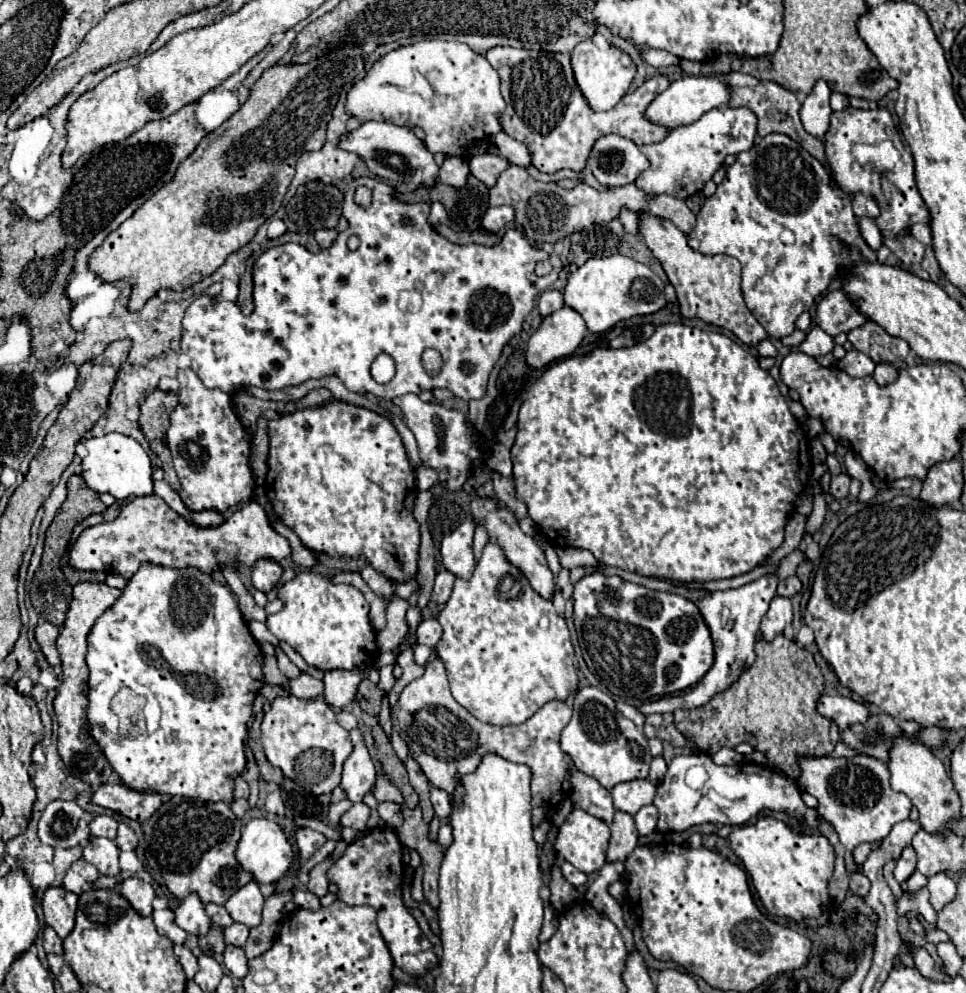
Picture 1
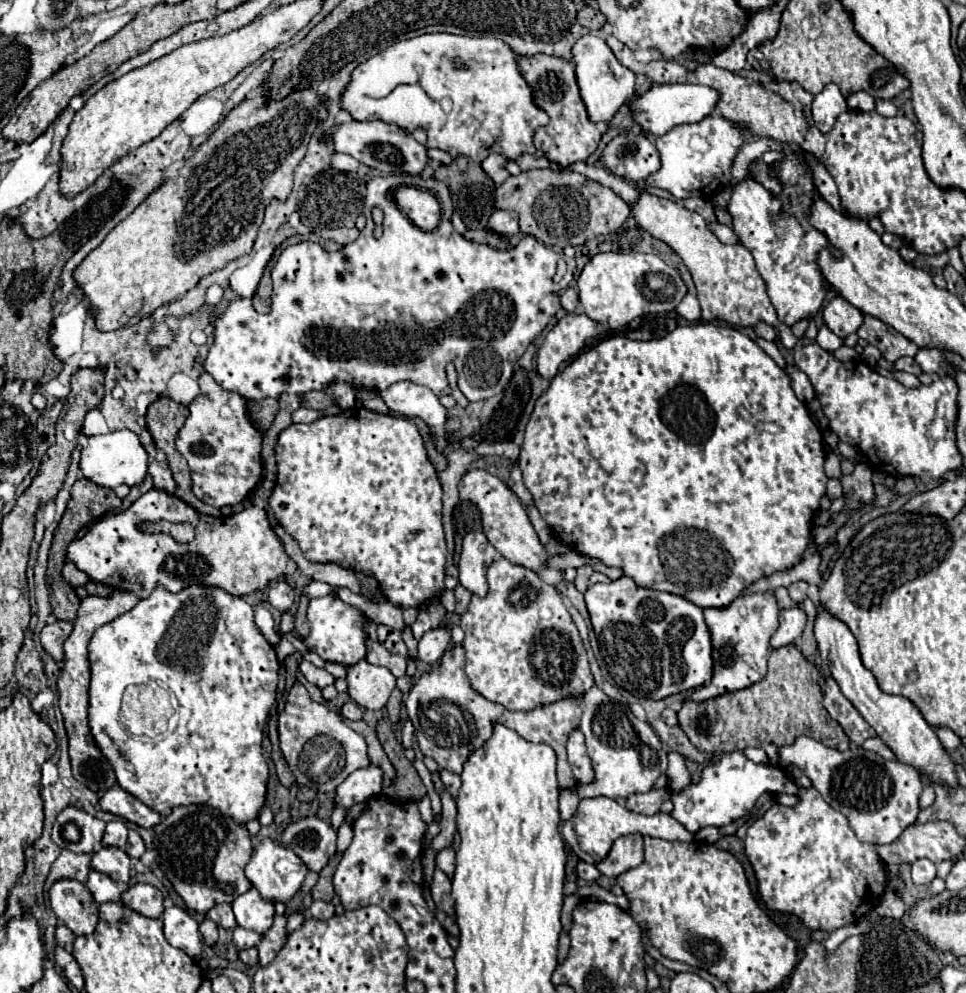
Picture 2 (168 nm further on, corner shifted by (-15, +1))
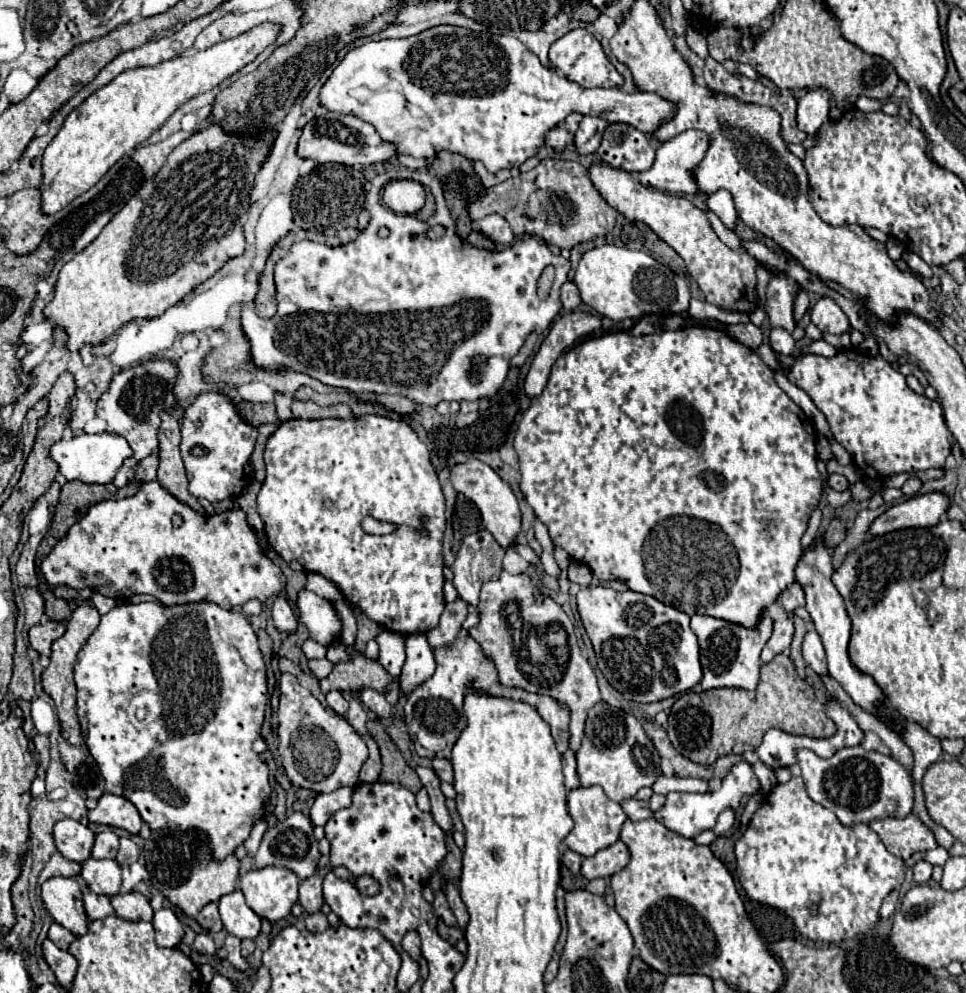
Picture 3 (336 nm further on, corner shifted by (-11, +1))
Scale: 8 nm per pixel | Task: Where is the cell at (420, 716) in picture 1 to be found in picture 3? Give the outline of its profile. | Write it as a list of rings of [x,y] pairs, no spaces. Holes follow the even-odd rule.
[[[457,638],[451,646],[437,648],[435,650],[435,662],[437,670],[435,674],[423,682],[411,696],[405,700],[403,710],[405,710],[405,724],[411,734],[411,740],[415,744],[415,750],[419,756],[427,758],[451,758],[451,748],[457,742],[461,730],[467,724],[467,716],[463,710],[463,698],[467,692],[467,684],[471,680],[477,680],[477,686],[481,686],[487,694],[491,696],[507,696],[513,700],[527,702],[535,706],[541,714],[541,718],[551,726],[551,734],[557,742],[557,750],[563,754],[569,746],[567,730],[569,730],[569,710],[561,708],[551,696],[545,694],[531,694],[527,690],[503,686],[499,682],[499,674],[495,674],[495,664],[483,654],[483,648],[471,638]]]

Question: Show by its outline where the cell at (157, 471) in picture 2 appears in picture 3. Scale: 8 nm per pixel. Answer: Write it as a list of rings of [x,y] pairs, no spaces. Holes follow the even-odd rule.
[[[147,360],[147,362],[141,362],[139,366],[133,366],[133,368],[127,368],[125,372],[115,374],[115,378],[111,378],[109,390],[101,394],[97,402],[97,416],[105,420],[107,424],[105,432],[127,438],[133,450],[133,456],[124,461],[113,480],[117,488],[122,488],[129,483],[127,472],[130,468],[135,467],[145,456],[153,454],[153,450],[157,450],[157,430],[161,424],[159,412],[161,410],[171,412],[177,408],[177,400],[173,394],[177,374],[179,374],[179,368],[171,360]]]

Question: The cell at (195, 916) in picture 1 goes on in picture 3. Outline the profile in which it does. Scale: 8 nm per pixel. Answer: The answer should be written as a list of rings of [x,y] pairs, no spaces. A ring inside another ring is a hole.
[[[197,934],[197,938],[195,938],[195,950],[199,952],[199,954],[207,954],[207,956],[213,956],[215,952],[217,952],[217,948],[215,948],[215,944],[213,944],[213,940],[211,940],[211,936],[209,934]]]

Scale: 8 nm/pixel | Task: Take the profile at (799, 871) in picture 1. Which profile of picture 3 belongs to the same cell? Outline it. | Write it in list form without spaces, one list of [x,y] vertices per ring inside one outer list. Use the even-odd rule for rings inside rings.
[[[791,778],[789,782],[785,784],[777,784],[773,788],[773,792],[763,800],[761,808],[753,814],[747,830],[743,832],[743,836],[735,842],[735,858],[737,858],[737,876],[739,876],[739,882],[741,886],[745,888],[747,896],[755,902],[761,902],[761,904],[769,904],[769,906],[775,906],[779,910],[783,910],[795,924],[797,932],[801,936],[805,936],[807,940],[813,940],[813,942],[843,942],[843,940],[853,940],[857,934],[863,934],[865,930],[871,930],[879,924],[881,916],[879,916],[879,908],[881,908],[881,902],[883,898],[897,886],[903,884],[905,880],[905,862],[901,858],[895,858],[893,854],[887,852],[887,848],[883,846],[883,842],[879,840],[879,836],[867,826],[867,824],[855,824],[855,826],[843,826],[839,822],[839,818],[823,808],[821,804],[813,802],[809,796],[807,796],[807,790],[805,790],[805,784],[801,778]]]

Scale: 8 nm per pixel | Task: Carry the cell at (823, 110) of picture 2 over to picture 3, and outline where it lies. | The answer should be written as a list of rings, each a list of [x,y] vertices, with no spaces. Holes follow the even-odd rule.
[[[825,88],[807,92],[797,104],[797,128],[809,136],[815,134],[829,118],[829,110],[829,92]]]

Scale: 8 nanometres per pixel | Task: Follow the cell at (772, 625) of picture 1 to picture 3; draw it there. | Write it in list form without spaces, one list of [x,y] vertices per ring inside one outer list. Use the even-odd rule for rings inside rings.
[[[789,618],[787,620],[773,622],[773,636],[769,638],[769,642],[765,644],[765,648],[761,652],[761,662],[767,664],[777,654],[787,652],[789,650],[789,644],[791,644],[791,638],[793,638],[793,622]]]

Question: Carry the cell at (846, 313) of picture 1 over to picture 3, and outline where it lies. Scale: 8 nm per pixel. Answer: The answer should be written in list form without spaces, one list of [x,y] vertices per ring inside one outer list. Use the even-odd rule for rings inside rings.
[[[823,296],[811,308],[811,322],[821,332],[829,332],[829,334],[843,334],[843,332],[849,330],[847,314],[829,296]]]

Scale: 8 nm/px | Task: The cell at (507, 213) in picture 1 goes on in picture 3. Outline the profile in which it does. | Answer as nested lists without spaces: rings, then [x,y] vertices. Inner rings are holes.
[[[489,214],[489,216],[481,218],[477,222],[477,226],[479,226],[479,232],[485,234],[487,238],[491,238],[495,244],[505,244],[507,246],[507,244],[515,242],[515,236],[513,236],[507,220],[499,214]]]

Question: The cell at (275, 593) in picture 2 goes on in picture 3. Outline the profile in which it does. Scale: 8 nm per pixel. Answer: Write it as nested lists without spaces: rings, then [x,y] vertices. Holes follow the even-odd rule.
[[[279,596],[275,602],[273,602],[273,610],[271,610],[271,618],[273,618],[273,624],[279,632],[287,632],[287,634],[295,634],[297,632],[297,616],[293,612],[293,608],[289,606],[289,602]]]

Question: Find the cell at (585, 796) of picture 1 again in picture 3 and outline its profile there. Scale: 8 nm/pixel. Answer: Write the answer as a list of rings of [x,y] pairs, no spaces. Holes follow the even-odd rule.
[[[503,572],[499,580],[489,580],[483,584],[477,610],[481,620],[469,630],[469,634],[481,644],[485,656],[493,658],[499,670],[499,680],[507,686],[547,694],[557,702],[567,704],[571,710],[569,746],[579,750],[587,710],[601,700],[601,692],[593,668],[579,650],[569,616],[551,596],[543,596],[531,584],[529,576],[511,576],[507,572]]]

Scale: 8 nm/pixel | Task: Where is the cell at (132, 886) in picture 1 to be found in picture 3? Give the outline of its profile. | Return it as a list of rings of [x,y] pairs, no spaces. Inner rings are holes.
[[[139,892],[129,894],[117,894],[111,898],[111,906],[115,914],[127,922],[151,922],[153,920],[153,908],[149,906],[149,898],[145,898]]]

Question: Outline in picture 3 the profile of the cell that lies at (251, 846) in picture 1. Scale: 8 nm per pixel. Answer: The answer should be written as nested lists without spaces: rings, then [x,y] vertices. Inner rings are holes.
[[[267,866],[263,870],[251,870],[241,878],[241,892],[245,894],[247,906],[257,916],[261,916],[263,920],[269,920],[271,924],[291,914],[291,908],[297,902],[297,888],[299,888],[299,878],[287,868]]]

